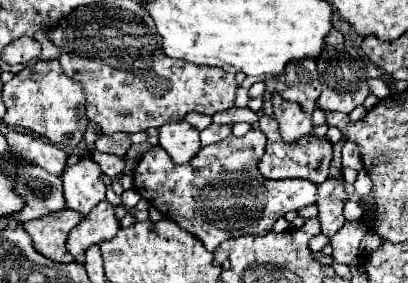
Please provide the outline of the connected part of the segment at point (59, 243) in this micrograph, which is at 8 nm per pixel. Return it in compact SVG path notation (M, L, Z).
M61 210L53 216L43 216L37 220L29 220L23 224L25 232L31 236L33 246L37 246L37 252L41 252L45 258L53 262L73 262L73 256L65 250L65 240L69 230L79 224L83 216L73 210Z

